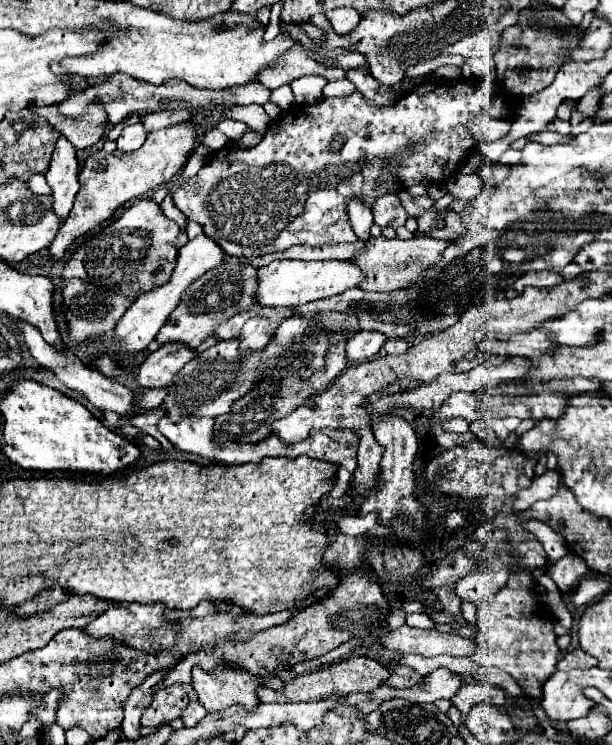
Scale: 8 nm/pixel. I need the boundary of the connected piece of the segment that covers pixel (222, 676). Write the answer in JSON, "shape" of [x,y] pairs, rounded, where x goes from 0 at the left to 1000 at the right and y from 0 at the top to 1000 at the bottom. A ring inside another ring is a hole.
{"shape":[[[358,891],[348,902],[335,902],[332,897],[319,894],[319,897],[315,897],[315,915],[312,915],[315,926],[322,929],[325,942],[335,948],[338,956],[368,953],[368,950],[374,950],[374,948],[381,948],[381,945],[394,945],[394,948],[400,948],[404,953],[413,953],[413,950],[420,948],[420,932],[417,932],[417,926],[420,926],[420,921],[426,921],[426,918],[433,918],[433,921],[440,921],[440,923],[449,923],[449,926],[459,926],[462,913],[459,913],[456,907],[446,907],[446,910],[436,907],[436,910],[430,913],[430,910],[423,910],[423,907],[413,907],[407,899],[400,899],[400,897],[394,897],[394,894]]]}

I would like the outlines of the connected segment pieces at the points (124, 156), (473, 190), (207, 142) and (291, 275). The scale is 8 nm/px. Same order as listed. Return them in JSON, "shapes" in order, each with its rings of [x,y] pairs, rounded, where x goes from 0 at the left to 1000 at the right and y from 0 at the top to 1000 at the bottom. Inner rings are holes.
{"shapes":[[[[299,164],[299,166],[279,169],[279,172],[253,174],[240,183],[237,193],[224,204],[191,201],[185,207],[175,207],[175,204],[162,201],[162,204],[149,207],[129,231],[132,252],[123,263],[119,282],[116,282],[113,293],[100,301],[93,319],[80,330],[83,346],[100,349],[106,344],[109,330],[116,330],[123,325],[123,319],[136,317],[139,311],[152,309],[155,303],[165,303],[165,298],[181,293],[181,287],[194,277],[211,271],[214,266],[224,266],[224,263],[240,260],[247,255],[257,255],[260,247],[283,242],[286,234],[299,226],[309,204],[315,199],[322,199],[322,193],[325,193],[319,172],[322,169],[315,164]]],[[[747,234],[730,244],[730,255],[747,268],[770,268],[779,258],[786,258],[786,239],[773,234]]],[[[351,172],[335,177],[335,183],[332,183],[332,196],[338,196],[342,201],[358,201],[368,193],[374,193],[374,185],[368,180],[361,180],[358,174],[351,174]]],[[[453,349],[440,357],[430,357],[420,362],[420,389],[417,389],[417,405],[423,411],[469,411],[482,413],[525,403],[541,400],[547,395],[557,395],[570,387],[580,387],[587,379],[593,379],[593,368],[577,352],[564,349],[531,349],[531,352],[495,352],[495,349]],[[466,405],[466,408],[453,408]]]]}

